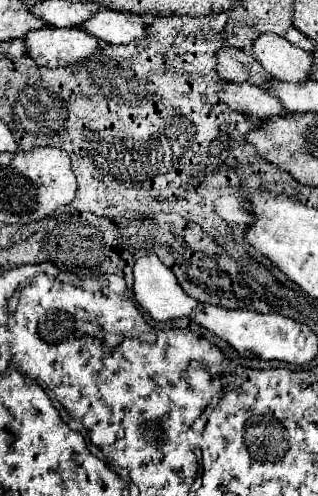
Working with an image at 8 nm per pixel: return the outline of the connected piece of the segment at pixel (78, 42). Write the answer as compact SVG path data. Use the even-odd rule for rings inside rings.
M44 27L30 31L24 43L28 45L28 55L44 67L76 65L80 59L92 57L102 49L100 39L82 29Z

